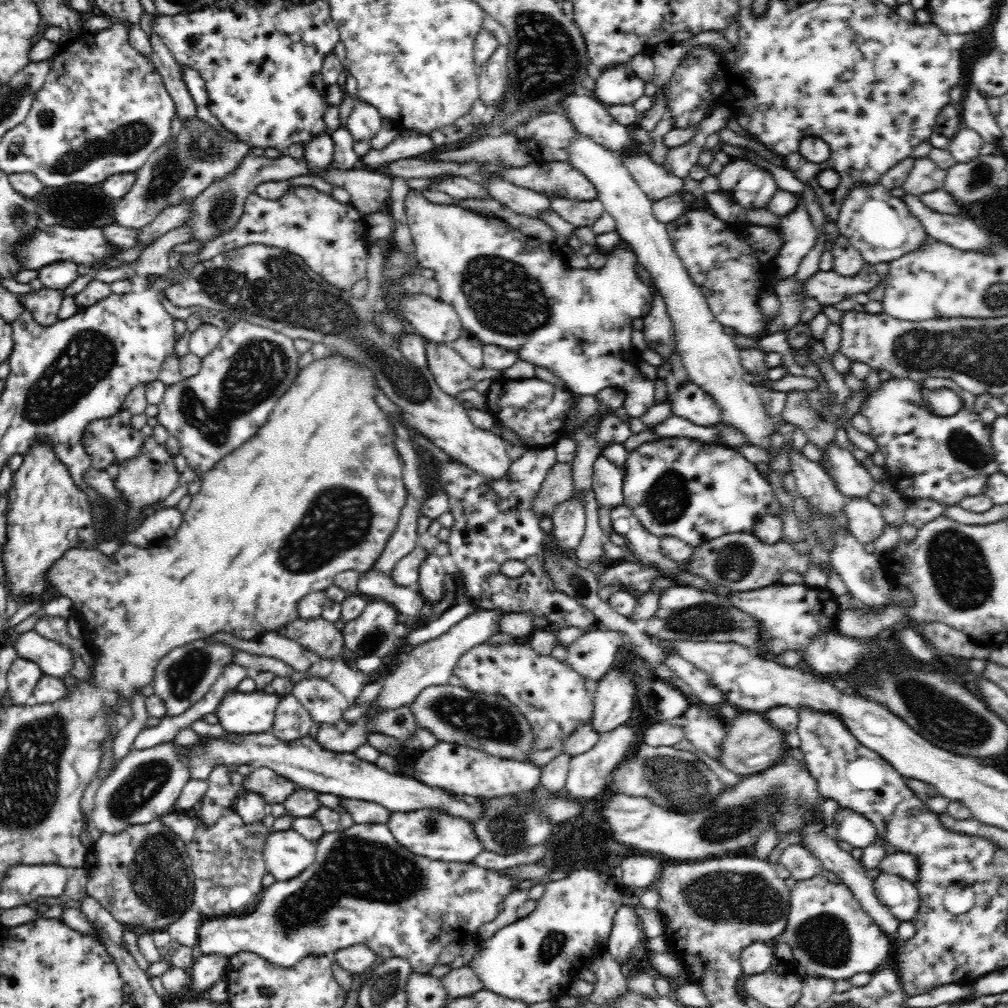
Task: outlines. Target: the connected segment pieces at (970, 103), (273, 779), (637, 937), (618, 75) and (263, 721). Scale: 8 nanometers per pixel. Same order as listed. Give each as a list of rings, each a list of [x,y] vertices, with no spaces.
[[[970,88],[959,104],[965,125],[975,130],[986,144],[998,144],[1001,130],[986,103],[986,97],[980,91]]]
[[[267,767],[252,768],[249,776],[244,778],[240,788],[240,795],[254,793],[260,795],[268,803],[268,806],[274,804],[283,804],[296,790],[298,786],[292,781],[276,774]]]
[[[627,905],[620,907],[614,915],[606,952],[624,967],[626,974],[632,970],[631,965],[628,964],[631,954],[637,953],[644,937],[642,924],[638,921],[635,910]]]
[[[628,64],[601,70],[591,95],[607,105],[632,105],[644,94],[645,80]]]
[[[233,689],[224,694],[214,713],[224,730],[237,734],[262,734],[272,730],[274,712],[281,697],[264,690],[238,692]]]

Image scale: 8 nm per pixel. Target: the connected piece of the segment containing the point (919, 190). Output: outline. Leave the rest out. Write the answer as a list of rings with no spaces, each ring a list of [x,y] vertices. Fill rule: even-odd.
[[[919,157],[915,159],[913,168],[902,188],[906,193],[920,196],[942,188],[946,171],[940,168],[932,159]]]

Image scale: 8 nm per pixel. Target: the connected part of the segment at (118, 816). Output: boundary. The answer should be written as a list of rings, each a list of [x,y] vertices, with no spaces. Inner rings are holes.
[[[161,743],[146,750],[130,750],[130,753],[100,784],[91,812],[92,824],[102,833],[120,833],[128,825],[148,824],[162,818],[175,806],[182,789],[191,780],[189,760],[176,745]]]

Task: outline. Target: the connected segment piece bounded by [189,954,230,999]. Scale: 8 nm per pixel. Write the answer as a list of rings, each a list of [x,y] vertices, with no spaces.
[[[220,954],[197,955],[189,971],[191,983],[193,983],[193,999],[196,999],[195,994],[198,996],[204,990],[208,991],[214,982],[220,980],[220,974],[227,970],[229,959]]]

